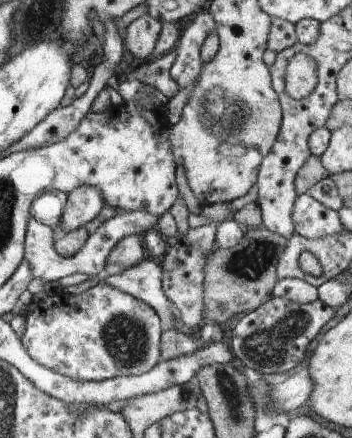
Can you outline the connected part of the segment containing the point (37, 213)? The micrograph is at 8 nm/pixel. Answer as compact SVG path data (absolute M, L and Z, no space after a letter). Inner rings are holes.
M46 191L32 203L29 213L33 219L54 229L61 223L66 203L67 195L63 192Z

